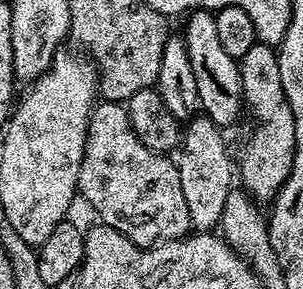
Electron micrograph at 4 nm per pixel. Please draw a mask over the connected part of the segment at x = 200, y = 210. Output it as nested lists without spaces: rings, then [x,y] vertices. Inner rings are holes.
[[[194,116],[184,123],[179,153],[176,155],[179,184],[183,184],[183,200],[187,200],[189,225],[197,232],[213,232],[220,227],[223,203],[235,186],[235,162],[225,151],[222,127],[204,116]]]

